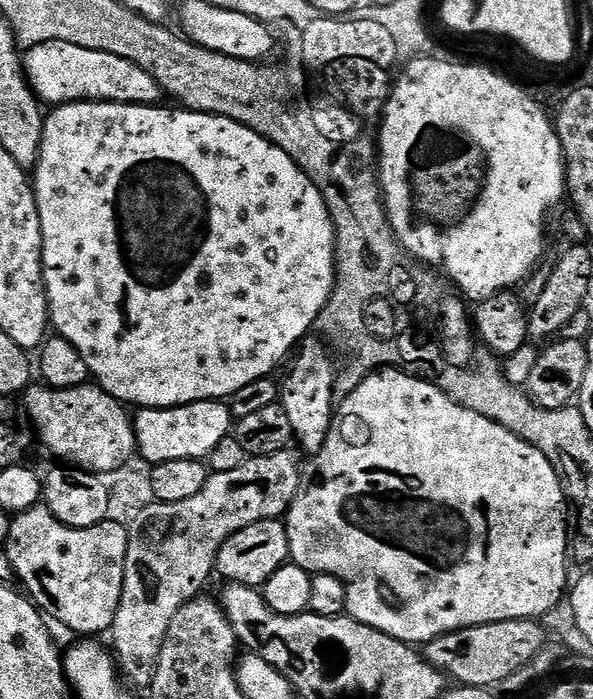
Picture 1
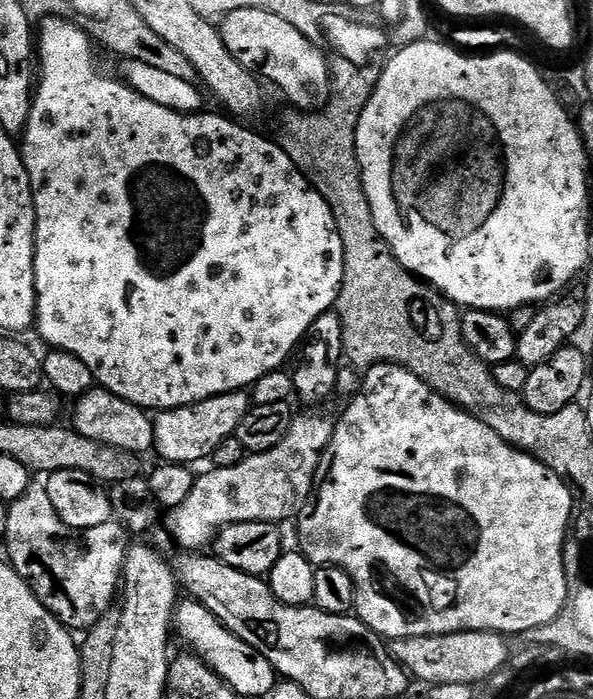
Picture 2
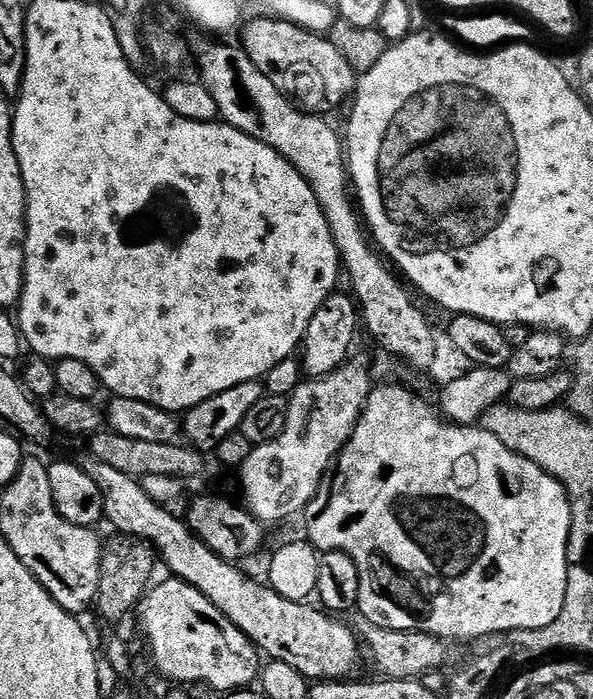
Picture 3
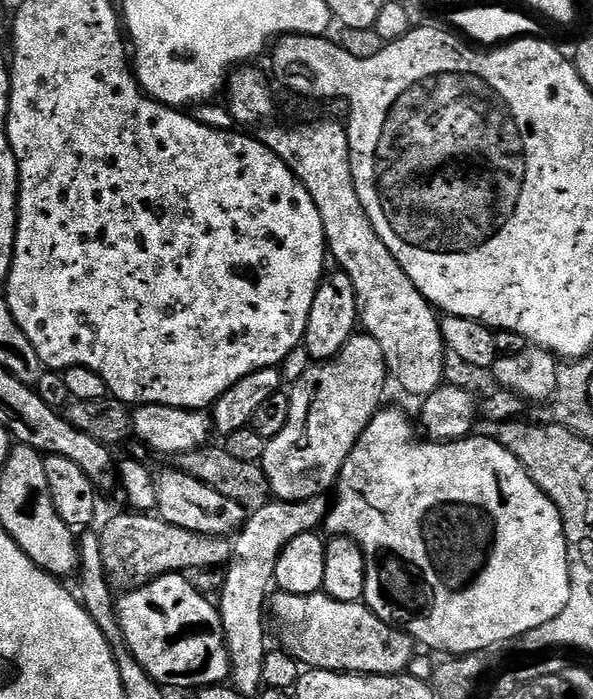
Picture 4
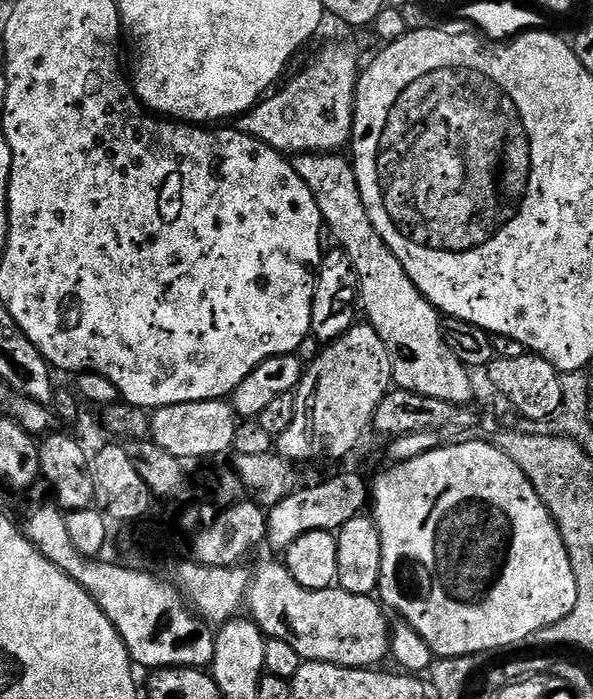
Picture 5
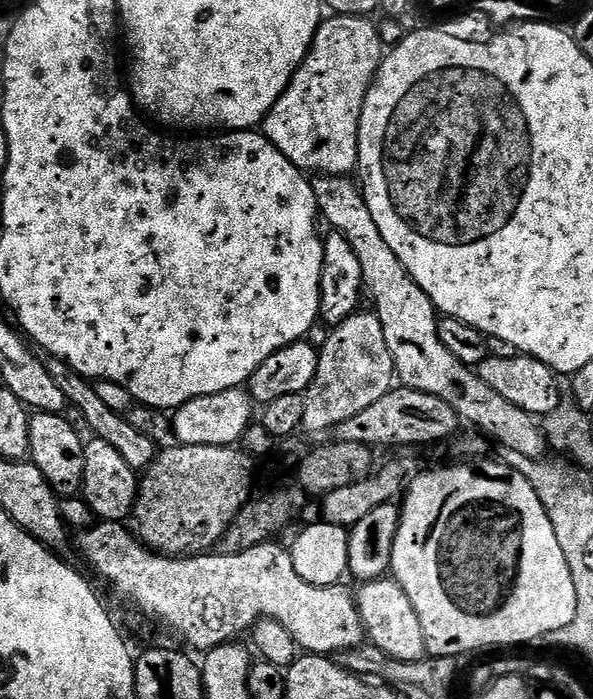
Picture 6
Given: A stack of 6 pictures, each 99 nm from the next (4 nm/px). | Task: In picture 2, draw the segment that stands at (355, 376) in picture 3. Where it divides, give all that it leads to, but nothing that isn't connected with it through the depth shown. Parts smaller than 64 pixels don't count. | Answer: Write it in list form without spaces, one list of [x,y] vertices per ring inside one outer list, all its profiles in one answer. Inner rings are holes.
[[[297,415],[289,432],[273,449],[245,455],[238,466],[212,468],[205,476],[197,475],[186,502],[167,513],[169,534],[181,544],[181,549],[204,550],[215,541],[220,529],[230,524],[261,520],[279,525],[280,520],[291,521],[313,495],[320,453],[328,449],[333,427],[333,421],[324,416],[311,420]]]

